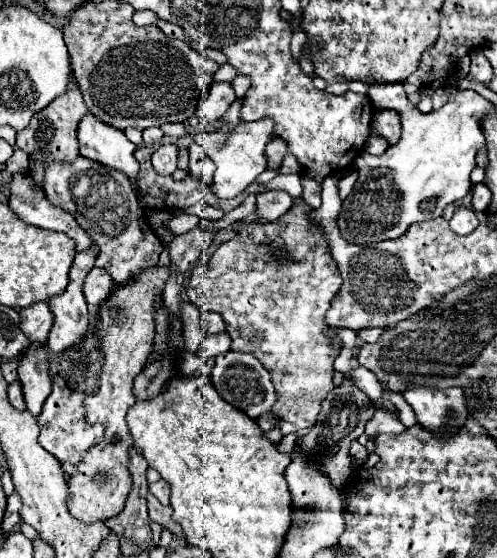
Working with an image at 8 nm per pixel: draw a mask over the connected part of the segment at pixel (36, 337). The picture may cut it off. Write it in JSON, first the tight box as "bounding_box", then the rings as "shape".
{"bounding_box":[20,302,52,342],"shape":[[[36,302],[28,308],[22,308],[20,328],[24,334],[28,334],[30,342],[46,342],[52,328],[52,312],[48,310],[48,302]]]}

